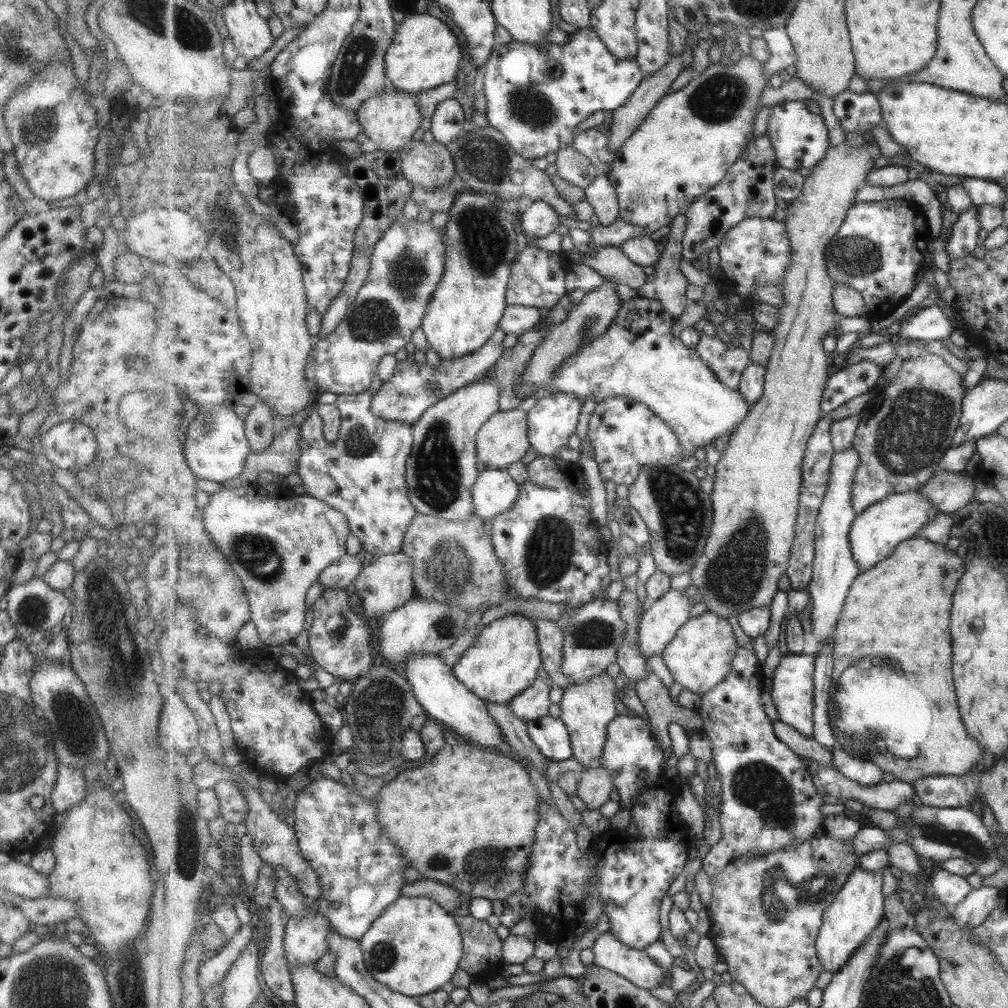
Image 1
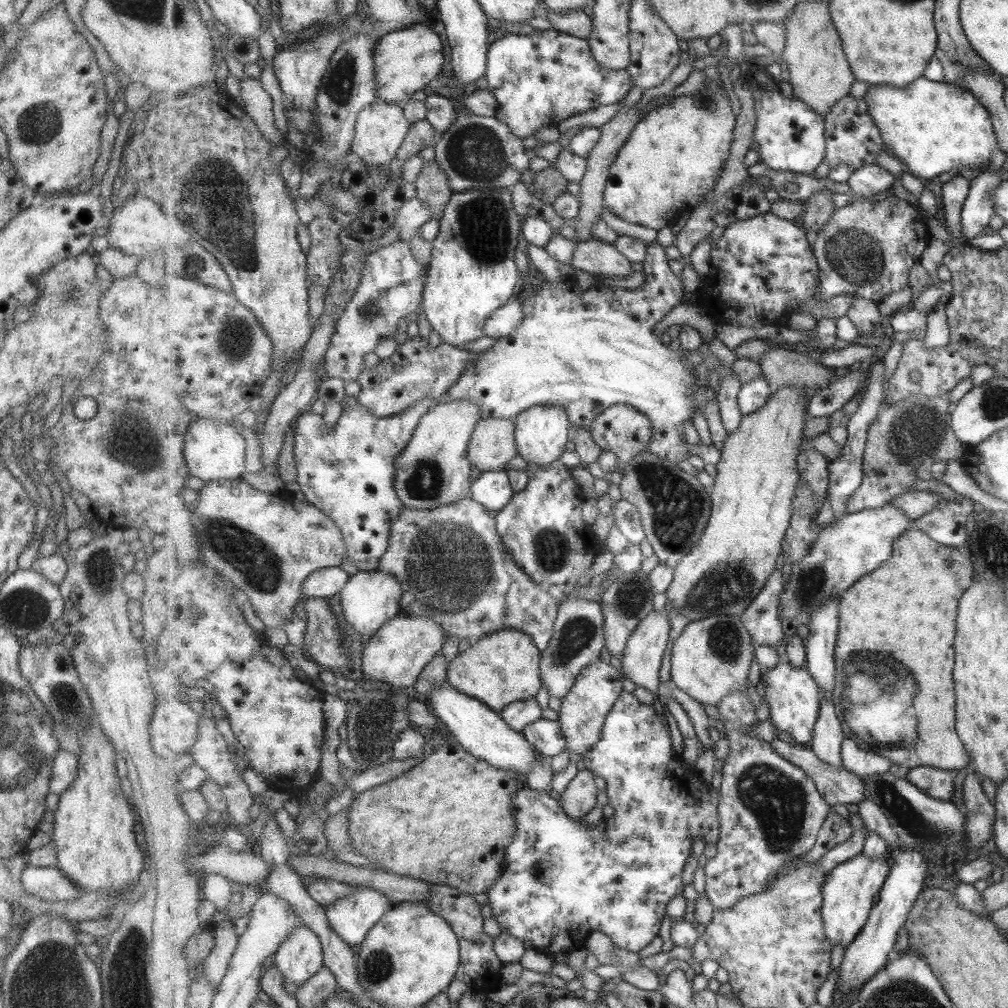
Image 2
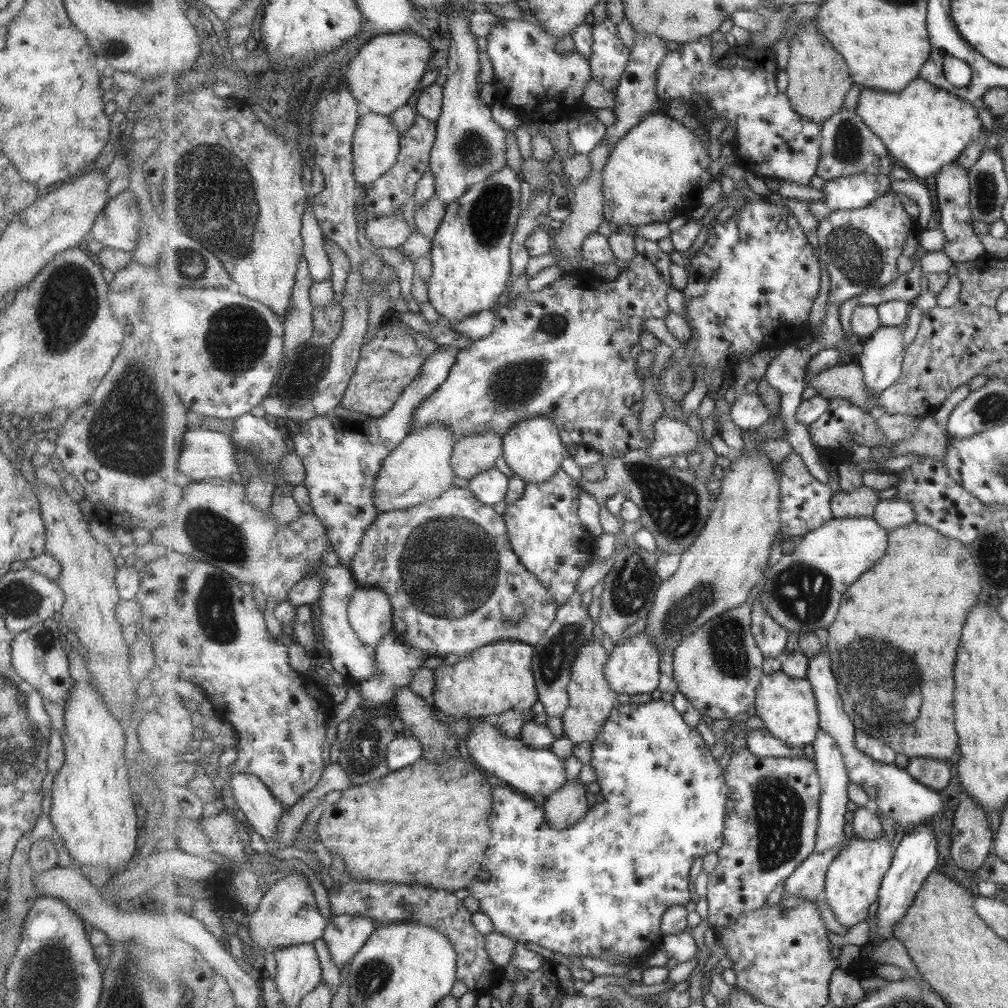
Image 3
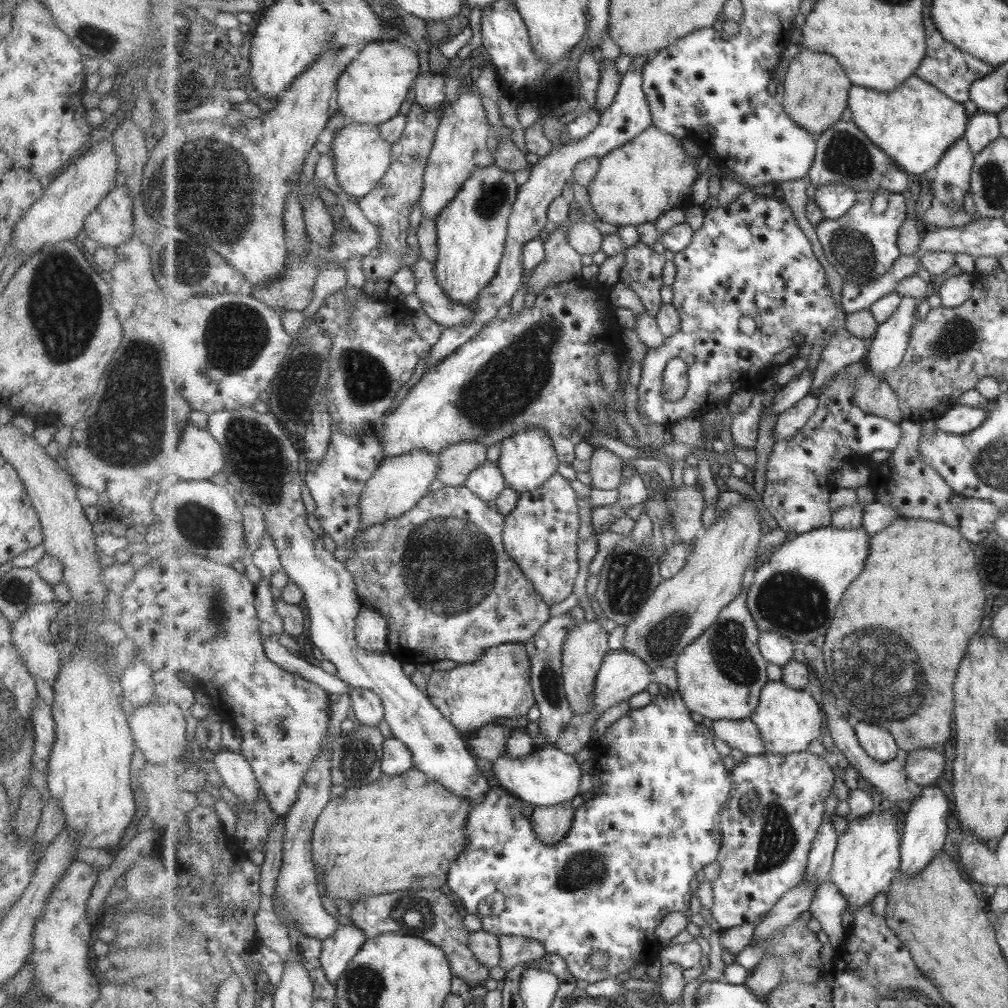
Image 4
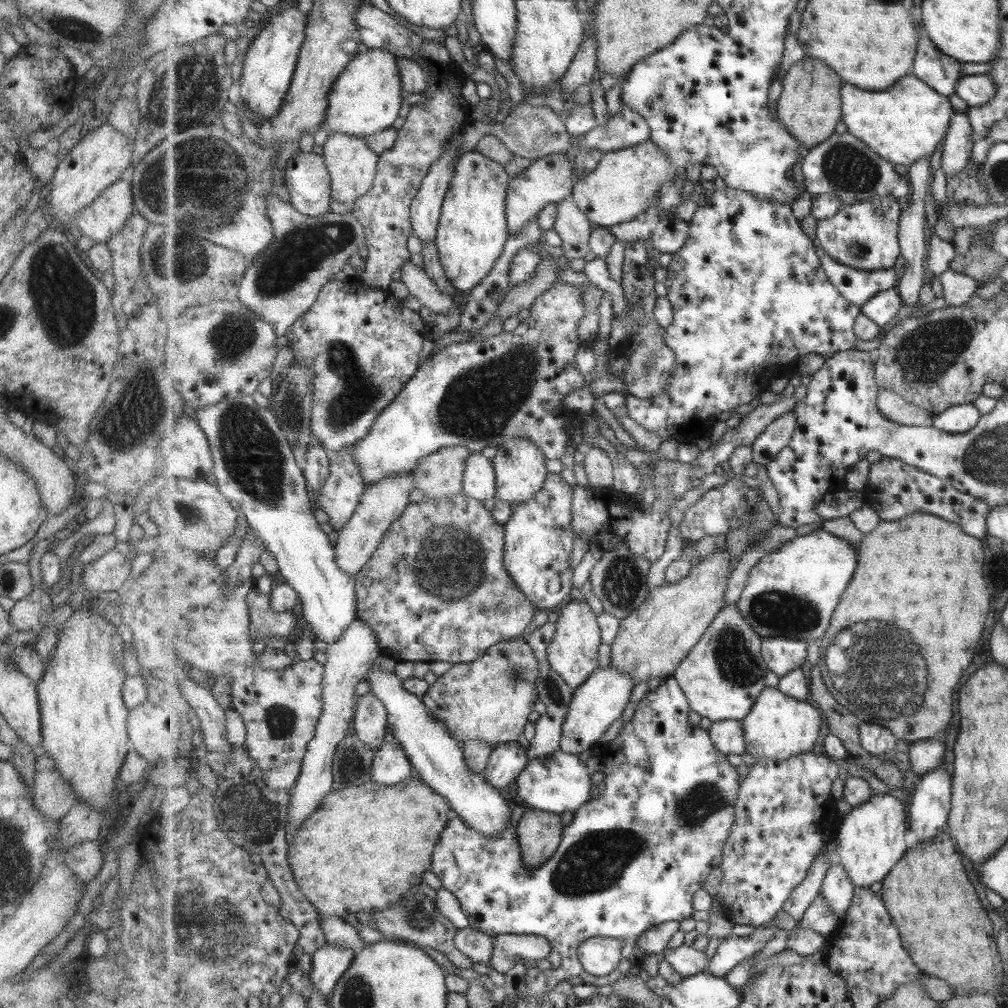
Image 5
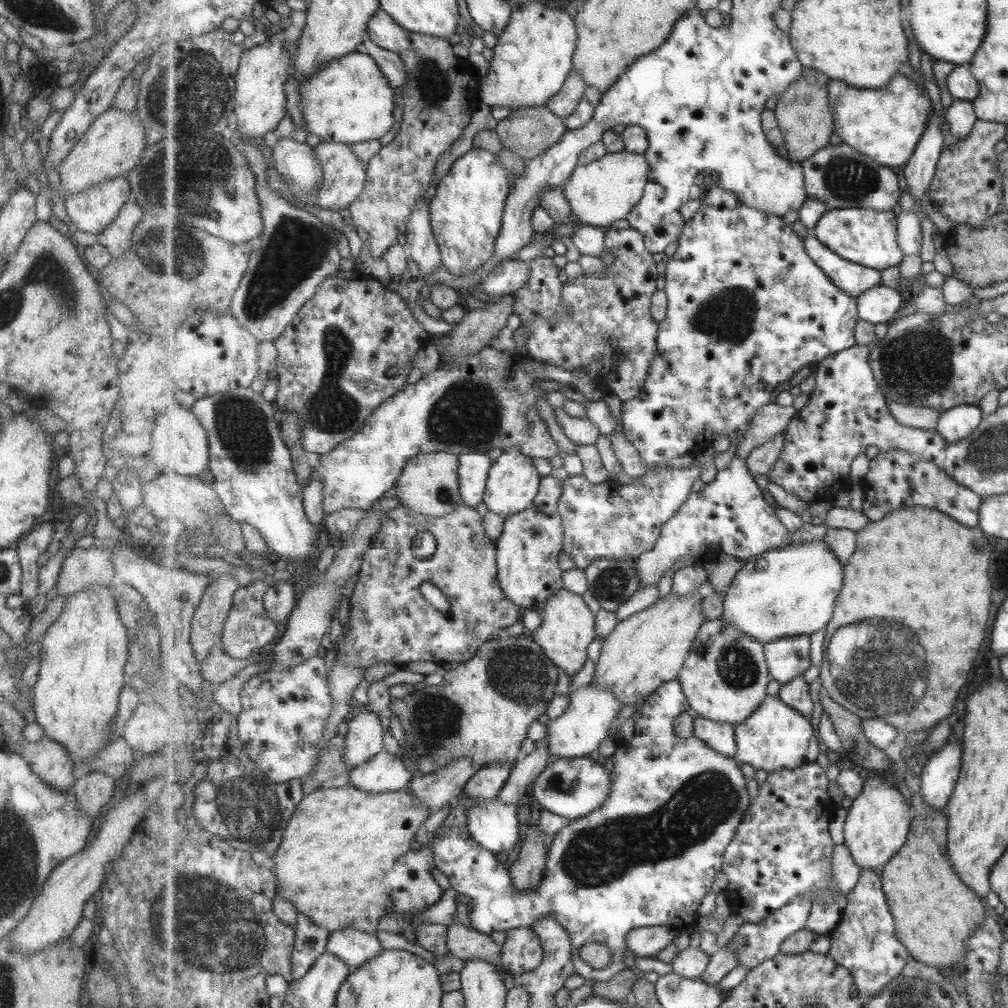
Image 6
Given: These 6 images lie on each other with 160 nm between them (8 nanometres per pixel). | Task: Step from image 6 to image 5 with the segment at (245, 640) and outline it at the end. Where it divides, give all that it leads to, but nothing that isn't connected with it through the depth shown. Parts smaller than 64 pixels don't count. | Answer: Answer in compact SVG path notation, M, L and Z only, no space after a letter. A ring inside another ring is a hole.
M253 590L247 595L250 612L251 641L255 643L259 637L265 640L271 636L289 637L297 628L297 616L293 611L277 612L272 607L270 593Z

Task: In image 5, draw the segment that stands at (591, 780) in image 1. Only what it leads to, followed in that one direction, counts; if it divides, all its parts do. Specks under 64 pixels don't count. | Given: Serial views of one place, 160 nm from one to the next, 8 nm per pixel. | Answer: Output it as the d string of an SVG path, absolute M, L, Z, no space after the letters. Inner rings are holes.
M535 808L522 815L516 830L522 862L531 870L544 866L560 847L565 834L559 814Z

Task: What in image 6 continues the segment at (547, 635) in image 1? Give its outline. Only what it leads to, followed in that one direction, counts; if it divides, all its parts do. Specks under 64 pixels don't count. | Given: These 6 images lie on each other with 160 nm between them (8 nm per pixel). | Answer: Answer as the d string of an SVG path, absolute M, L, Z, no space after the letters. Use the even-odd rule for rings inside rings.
M466 503L443 518L429 517L428 515L417 513L417 511L409 509L408 507L398 507L395 508L395 510L391 510L391 512L387 512L385 516L381 518L381 528L379 528L379 532L377 532L375 538L373 538L373 548L365 551L364 557L363 566L361 566L361 572L358 574L358 581L349 602L349 606L351 606L352 609L350 610L348 631L345 631L338 638L338 647L335 657L335 660L338 660L338 662L347 662L348 664L358 666L358 668L365 669L371 668L371 666L375 666L375 664L383 664L383 662L393 662L400 667L406 666L409 662L419 662L421 660L436 663L440 662L441 664L447 662L468 662L470 658L476 656L481 646L502 636L501 630L503 630L503 628L515 624L517 620L523 620L525 611L521 606L517 606L514 602L511 602L501 588L501 580L499 579L497 567L497 543L487 535L484 526L484 518L481 518L481 514L479 514L475 508L469 507ZM419 532L431 532L431 534L435 536L435 540L437 540L437 551L431 559L417 559L413 552L413 540L415 540L415 536L417 536ZM428 581L439 588L451 604L451 607L446 613L437 611L425 600L425 596L421 594L421 584Z

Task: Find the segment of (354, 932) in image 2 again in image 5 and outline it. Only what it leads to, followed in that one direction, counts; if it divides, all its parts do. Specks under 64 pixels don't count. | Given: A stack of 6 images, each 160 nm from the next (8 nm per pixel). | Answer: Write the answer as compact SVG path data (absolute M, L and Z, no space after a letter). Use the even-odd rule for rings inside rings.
M328 944L323 948L317 950L313 957L313 985L321 991L321 995L327 999L327 1003L331 1003L332 997L336 990L337 984L341 981L341 978L344 978L345 973L348 972L349 967L352 965L352 962L355 960L356 953L354 950L348 948L343 950L338 946Z

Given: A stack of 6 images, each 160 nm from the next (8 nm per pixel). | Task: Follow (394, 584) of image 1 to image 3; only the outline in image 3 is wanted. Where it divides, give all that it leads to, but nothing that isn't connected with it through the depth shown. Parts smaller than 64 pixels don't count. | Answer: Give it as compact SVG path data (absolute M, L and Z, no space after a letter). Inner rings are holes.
M378 588L356 590L350 602L349 618L361 642L369 647L379 647L379 643L394 630L391 599Z

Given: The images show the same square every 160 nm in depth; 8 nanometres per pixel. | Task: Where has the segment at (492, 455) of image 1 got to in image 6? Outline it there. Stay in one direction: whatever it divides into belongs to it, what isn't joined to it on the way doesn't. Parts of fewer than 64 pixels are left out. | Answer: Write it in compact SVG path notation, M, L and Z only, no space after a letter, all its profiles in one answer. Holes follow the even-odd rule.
M449 452L420 454L409 459L397 479L394 495L403 507L429 517L443 518L465 504L460 491L460 458Z

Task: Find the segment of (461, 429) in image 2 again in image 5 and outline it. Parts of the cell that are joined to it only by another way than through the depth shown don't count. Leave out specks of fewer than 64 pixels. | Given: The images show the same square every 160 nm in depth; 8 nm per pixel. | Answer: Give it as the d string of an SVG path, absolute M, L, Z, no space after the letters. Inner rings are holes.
M405 472L400 476L384 478L377 484L367 487L360 506L345 528L339 533L336 542L336 558L341 570L355 578L363 567L372 561L372 556L380 548L385 534L391 526L403 516L407 506L412 503L412 496L416 486L412 472Z

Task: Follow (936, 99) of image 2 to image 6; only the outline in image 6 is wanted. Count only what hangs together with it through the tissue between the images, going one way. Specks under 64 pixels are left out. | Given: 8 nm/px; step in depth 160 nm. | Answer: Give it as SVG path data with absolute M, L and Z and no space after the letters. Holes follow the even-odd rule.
M902 73L894 77L888 86L879 89L861 89L831 80L829 102L836 119L835 134L843 143L885 167L903 166L911 161L933 114L933 104L927 93L923 93L915 81Z

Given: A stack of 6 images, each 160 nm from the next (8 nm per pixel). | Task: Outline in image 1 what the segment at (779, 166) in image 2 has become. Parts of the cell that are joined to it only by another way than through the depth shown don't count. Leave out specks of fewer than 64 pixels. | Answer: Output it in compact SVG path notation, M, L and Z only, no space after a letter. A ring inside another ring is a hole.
M783 101L772 108L767 138L772 142L779 167L800 172L810 172L827 157L829 132L825 129L825 120L820 114L809 111L804 101Z

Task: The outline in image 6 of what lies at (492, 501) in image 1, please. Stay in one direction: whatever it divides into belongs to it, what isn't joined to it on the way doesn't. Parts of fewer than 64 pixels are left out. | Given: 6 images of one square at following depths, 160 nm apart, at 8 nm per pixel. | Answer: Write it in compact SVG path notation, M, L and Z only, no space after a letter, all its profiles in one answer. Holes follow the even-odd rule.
M460 454L460 491L464 503L475 508L484 503L487 481L493 466L493 459L487 454Z

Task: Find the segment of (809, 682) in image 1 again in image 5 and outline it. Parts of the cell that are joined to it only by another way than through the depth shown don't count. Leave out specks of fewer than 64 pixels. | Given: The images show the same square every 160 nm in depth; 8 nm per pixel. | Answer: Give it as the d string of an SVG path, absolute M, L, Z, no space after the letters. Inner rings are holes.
M766 687L747 718L742 720L746 752L755 757L789 760L811 752L819 740L821 714L805 700L797 700L775 687Z

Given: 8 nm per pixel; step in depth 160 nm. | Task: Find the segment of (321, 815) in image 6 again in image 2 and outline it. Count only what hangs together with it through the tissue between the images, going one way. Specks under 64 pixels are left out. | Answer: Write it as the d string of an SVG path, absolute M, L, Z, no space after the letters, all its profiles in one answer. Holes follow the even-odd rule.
M459 741L439 746L437 752L401 776L367 792L353 794L347 808L351 846L388 873L411 876L433 885L449 885L467 894L487 892L501 876L506 846L516 833L512 798L526 786L522 777L473 756Z

